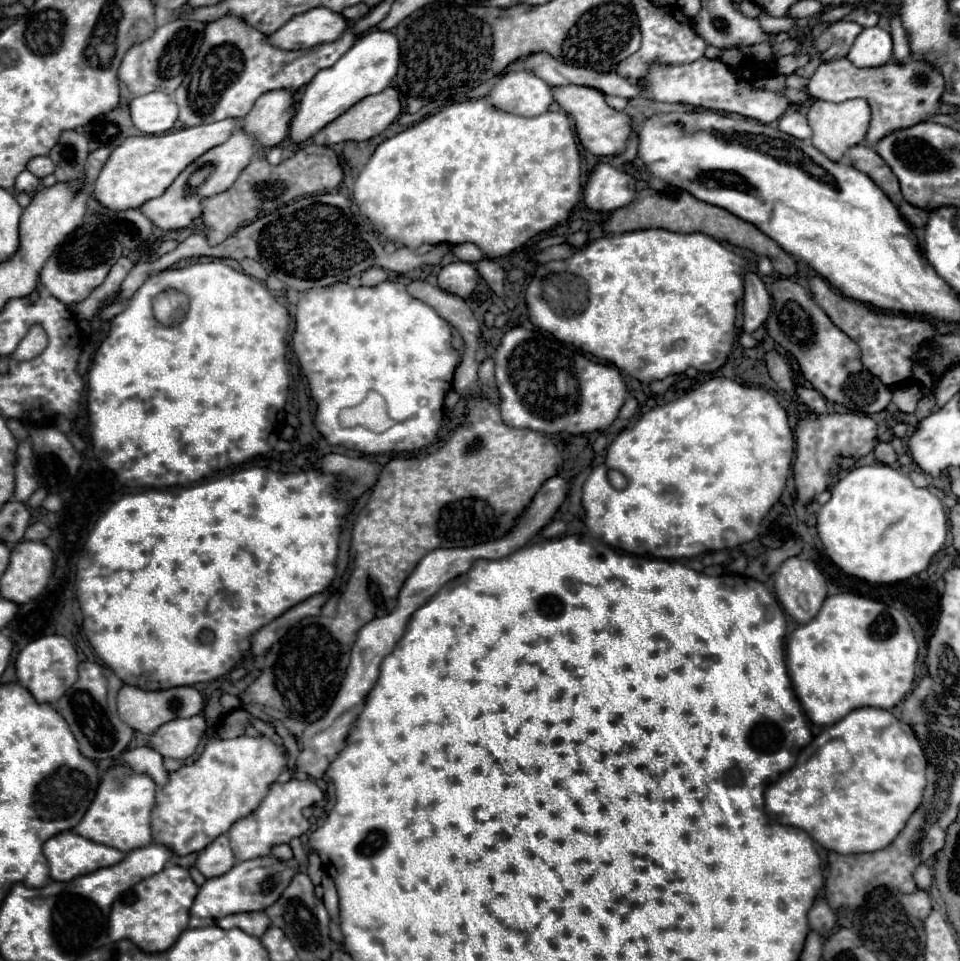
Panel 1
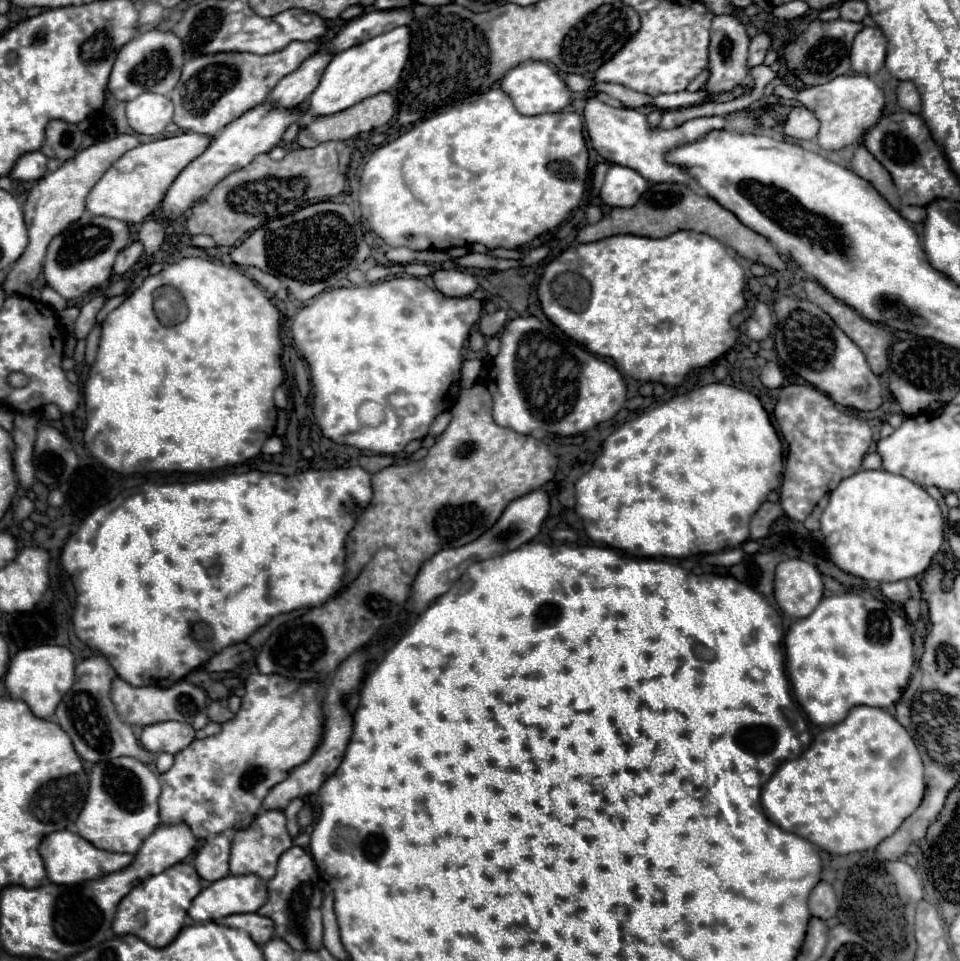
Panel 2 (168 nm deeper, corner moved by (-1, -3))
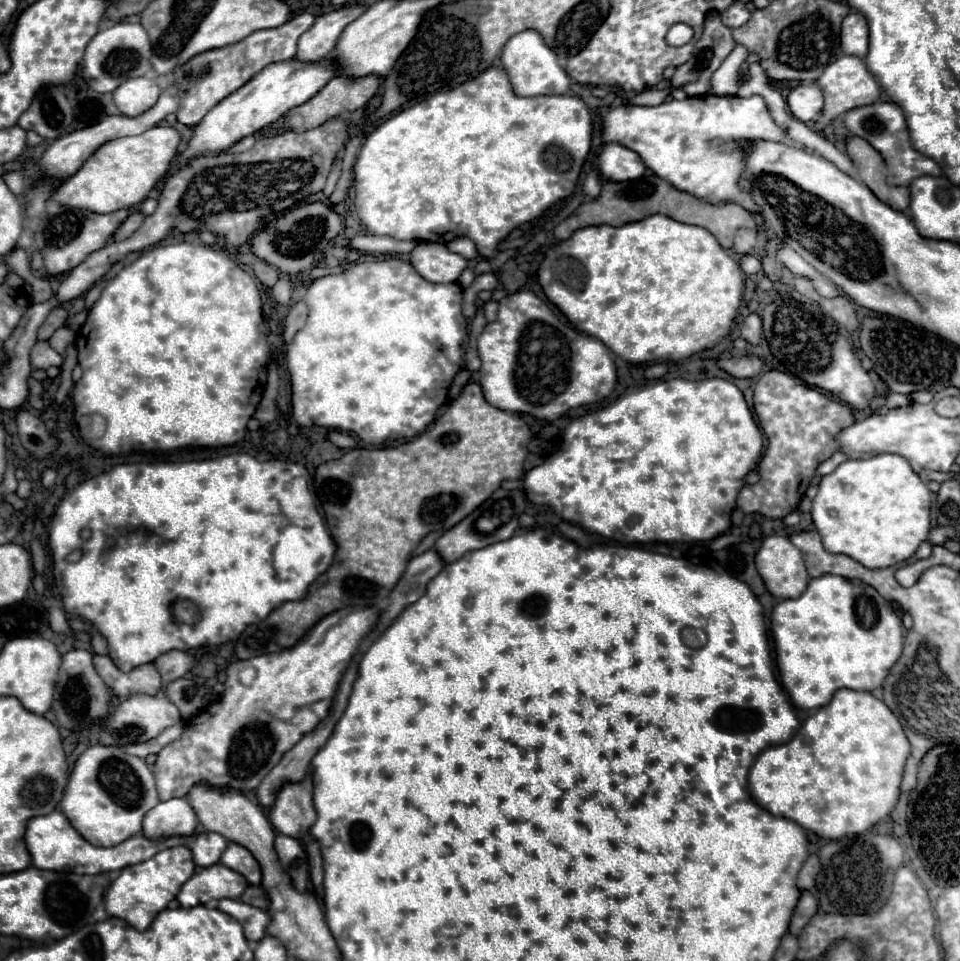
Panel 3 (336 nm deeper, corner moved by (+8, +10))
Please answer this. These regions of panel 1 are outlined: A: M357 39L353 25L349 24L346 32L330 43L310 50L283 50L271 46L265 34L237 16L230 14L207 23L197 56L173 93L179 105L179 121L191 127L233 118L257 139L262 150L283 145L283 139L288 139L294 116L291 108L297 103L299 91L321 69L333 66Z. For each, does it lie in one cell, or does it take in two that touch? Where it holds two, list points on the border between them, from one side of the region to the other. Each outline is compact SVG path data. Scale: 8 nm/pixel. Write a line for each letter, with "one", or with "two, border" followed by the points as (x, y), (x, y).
A: two, border (297, 93), (290, 88), (274, 88), (265, 92), (252, 105), (240, 122)

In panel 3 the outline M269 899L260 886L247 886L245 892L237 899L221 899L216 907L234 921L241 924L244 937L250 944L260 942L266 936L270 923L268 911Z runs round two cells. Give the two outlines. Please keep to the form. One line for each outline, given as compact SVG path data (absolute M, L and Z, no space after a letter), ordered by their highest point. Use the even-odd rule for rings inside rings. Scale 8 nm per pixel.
M247 886L245 892L240 895L240 900L247 903L251 907L258 907L258 909L268 909L269 899L265 896L263 888L260 886Z
M240 898L218 900L216 907L241 924L244 937L250 944L260 942L266 936L266 929L270 923L268 911L251 907L241 902Z

